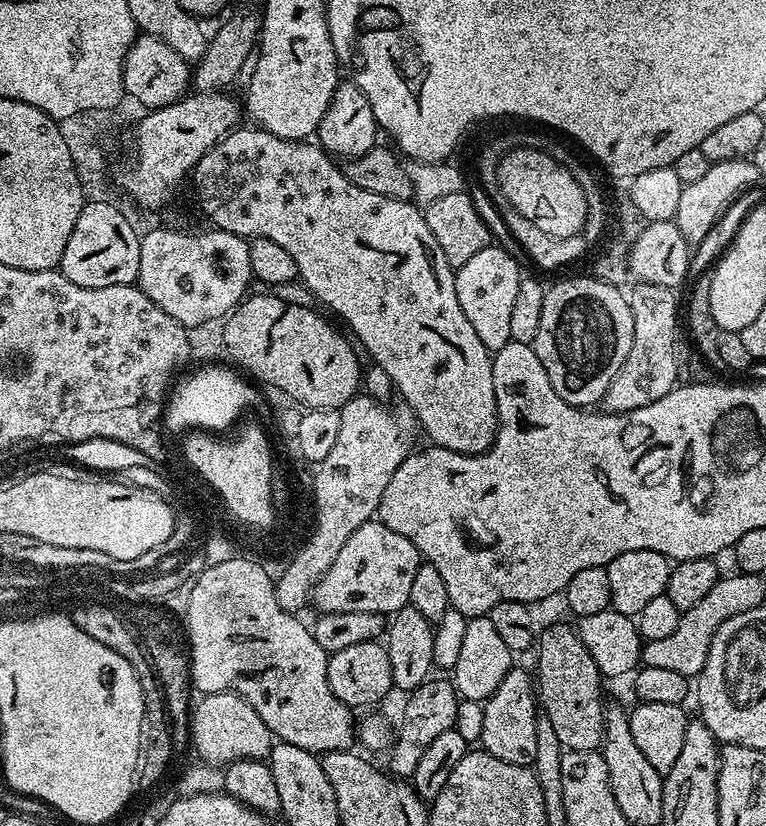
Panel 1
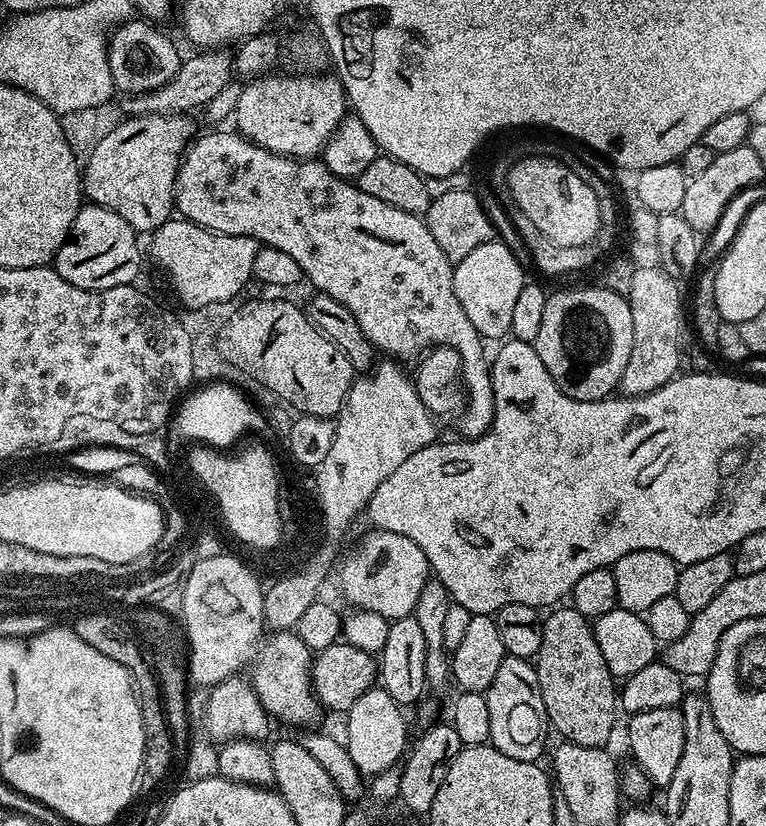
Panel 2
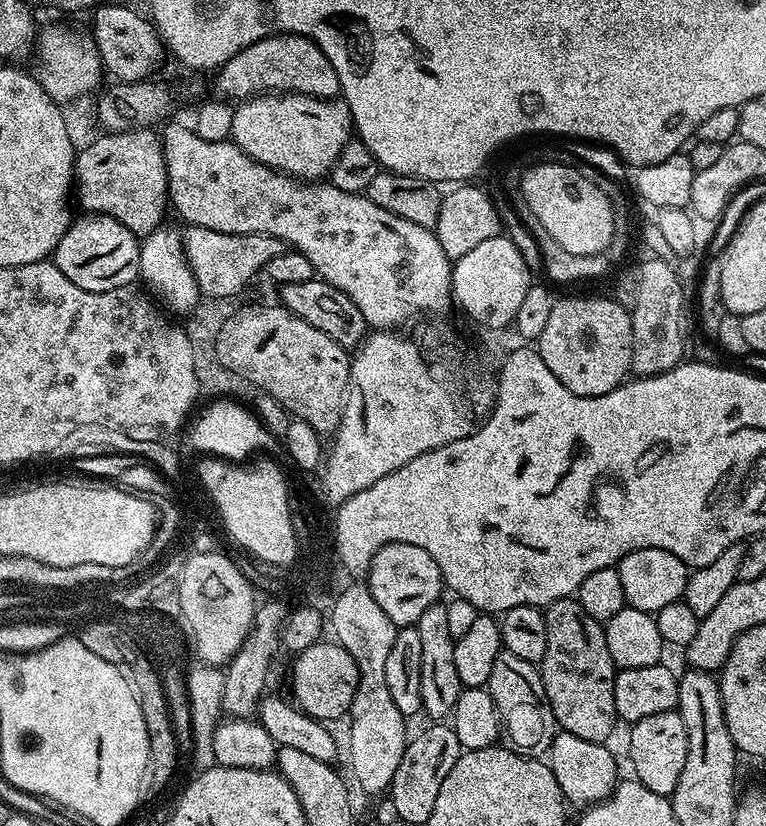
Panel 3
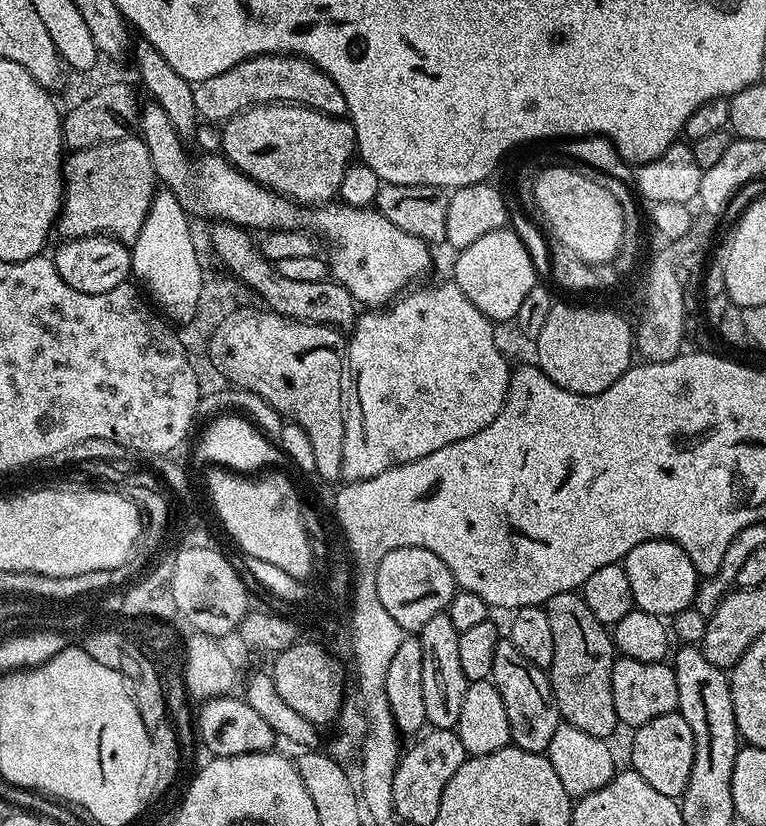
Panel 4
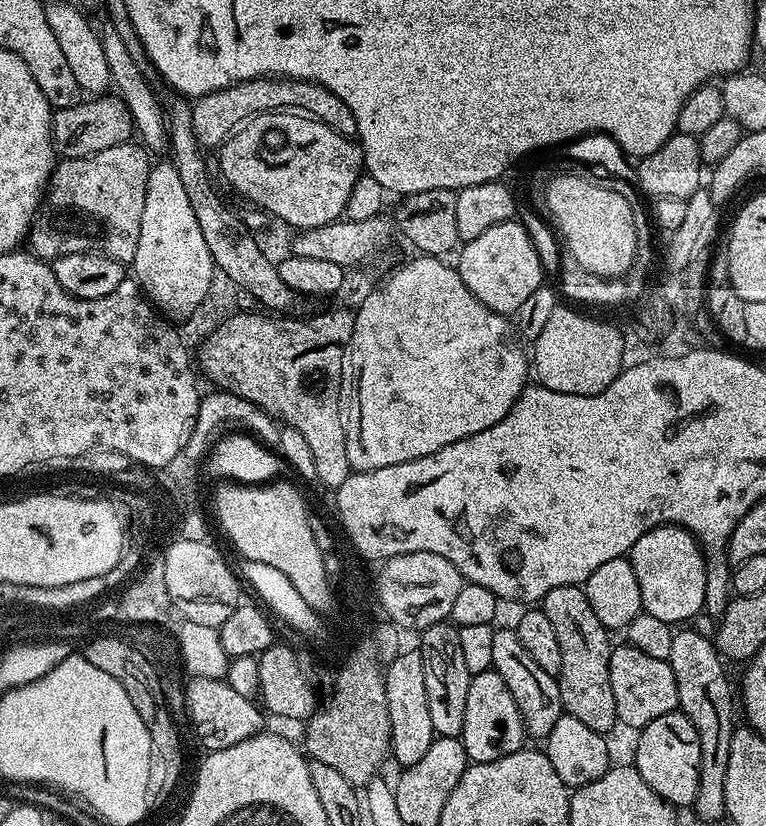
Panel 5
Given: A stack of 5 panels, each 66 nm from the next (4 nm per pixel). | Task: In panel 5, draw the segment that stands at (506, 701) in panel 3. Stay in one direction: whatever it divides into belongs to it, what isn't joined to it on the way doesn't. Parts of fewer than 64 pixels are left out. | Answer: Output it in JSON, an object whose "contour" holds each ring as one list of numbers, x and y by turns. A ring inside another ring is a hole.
{"contour":[[497,627,494,631,494,643,492,649,492,668,500,675,502,682,506,682,506,688,510,694,514,694,514,706,518,706,518,714,522,714,524,731,540,742,547,741,550,730,554,730,554,722,564,712,562,698,560,697,560,681,557,677,546,674,534,663,534,658,522,646,515,627]]}

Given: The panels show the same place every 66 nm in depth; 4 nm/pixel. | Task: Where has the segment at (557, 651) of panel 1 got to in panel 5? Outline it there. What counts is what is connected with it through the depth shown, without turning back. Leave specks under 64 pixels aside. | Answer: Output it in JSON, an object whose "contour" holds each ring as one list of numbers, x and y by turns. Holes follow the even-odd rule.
{"contour":[[578,584,558,586,555,590,550,590,550,594,544,596,542,607,546,618,550,618,550,623,554,625,554,635,558,637,558,646,562,650,562,670,558,679,564,712,578,718,578,722,582,722,585,726,590,726,590,730,608,734,608,731,618,724,614,690,610,690,610,654,614,641,608,637,611,636,609,629,604,628,602,622,598,622,594,609,590,607,590,598,586,598,583,587]]}

